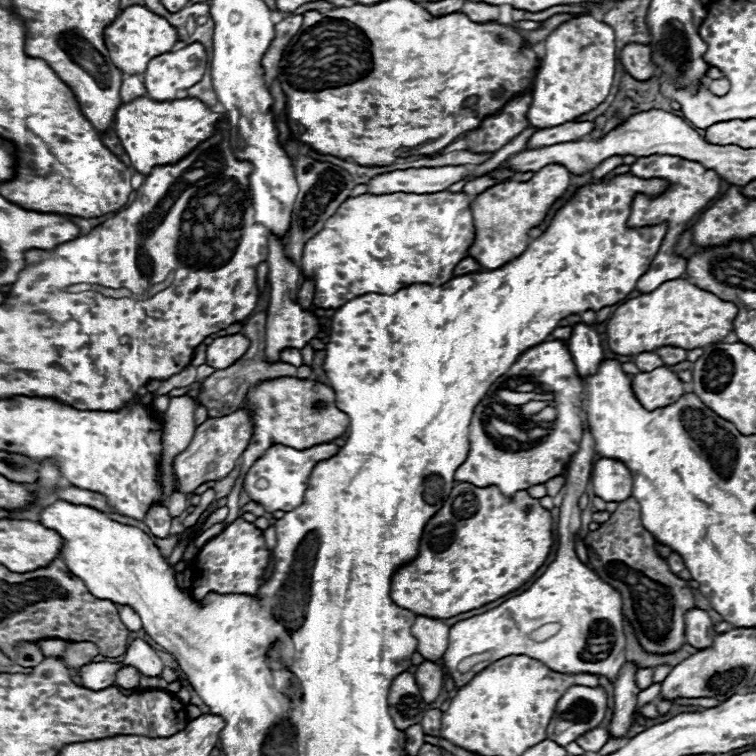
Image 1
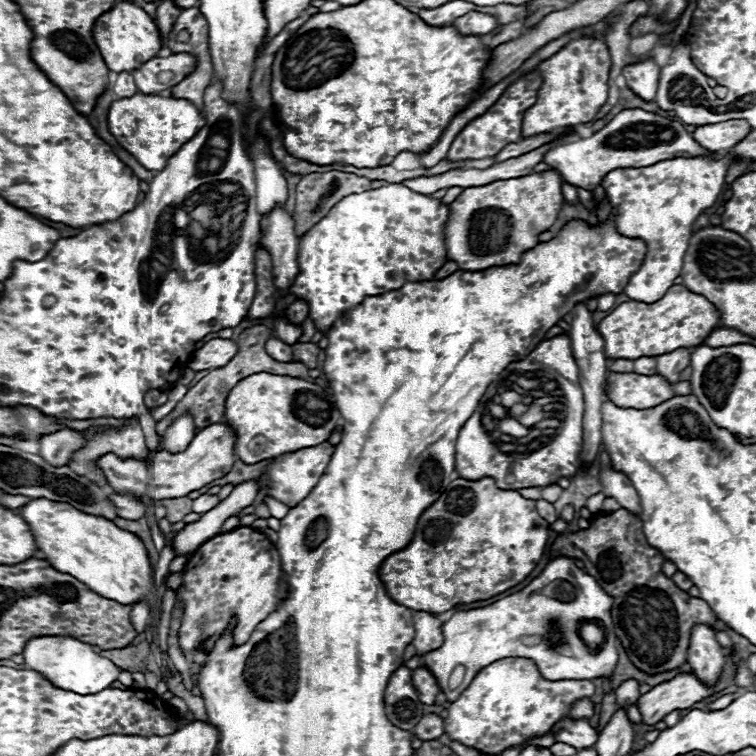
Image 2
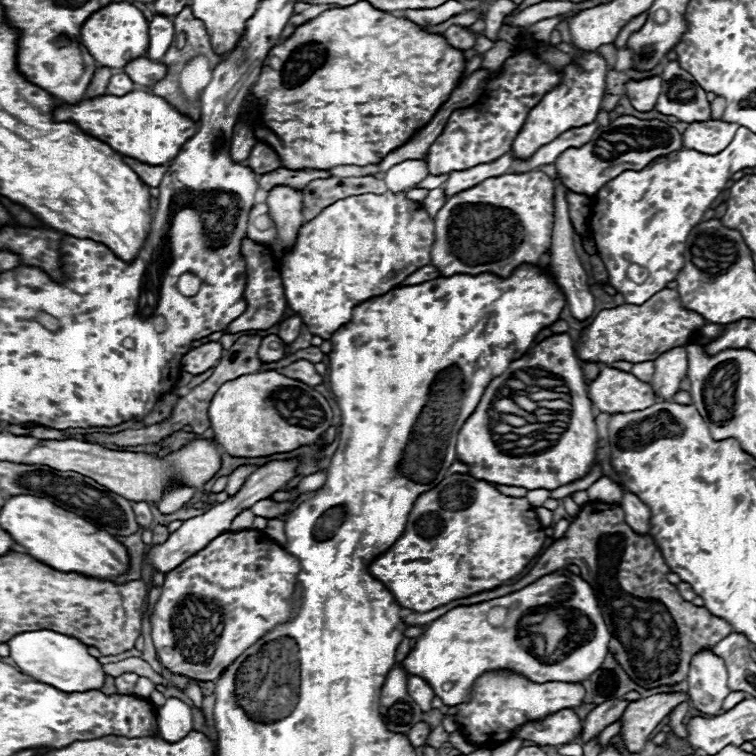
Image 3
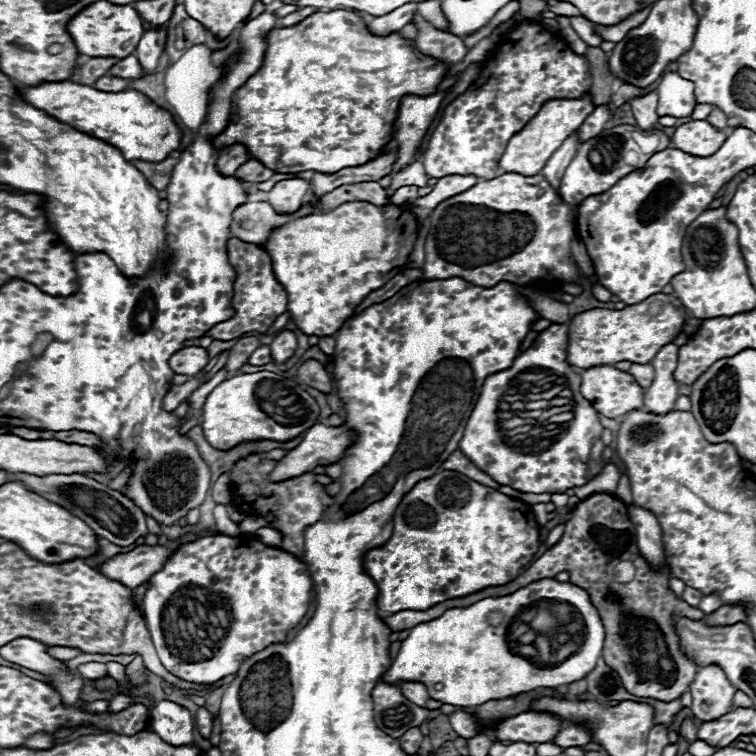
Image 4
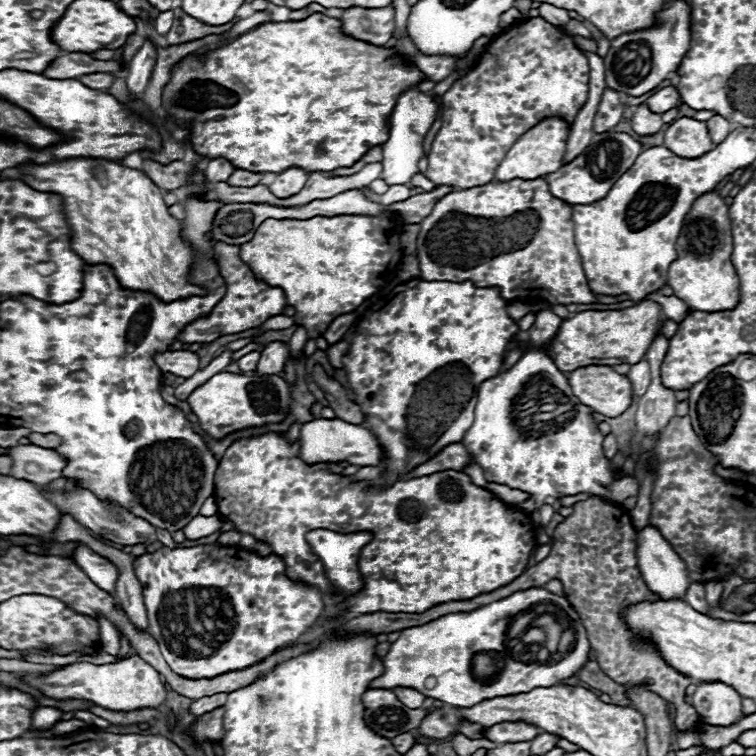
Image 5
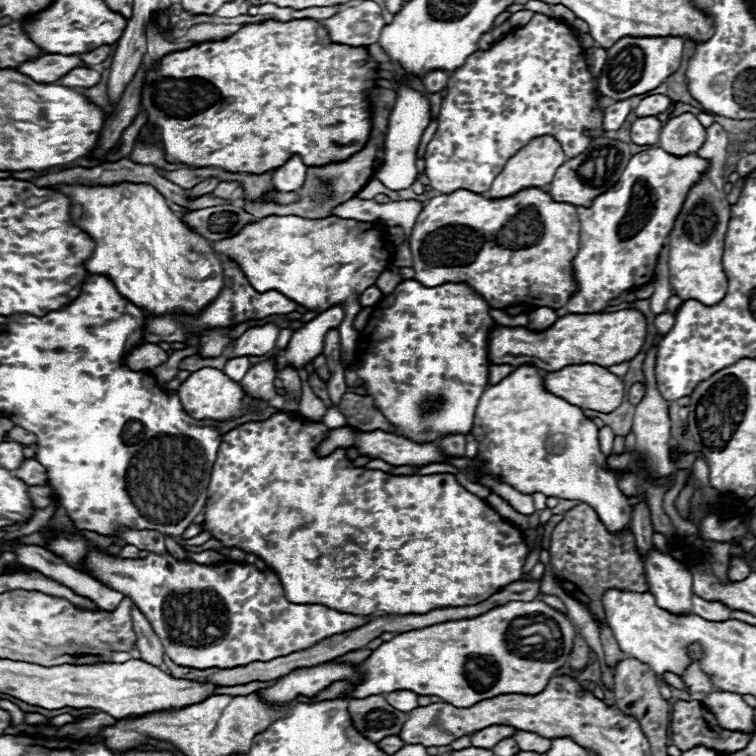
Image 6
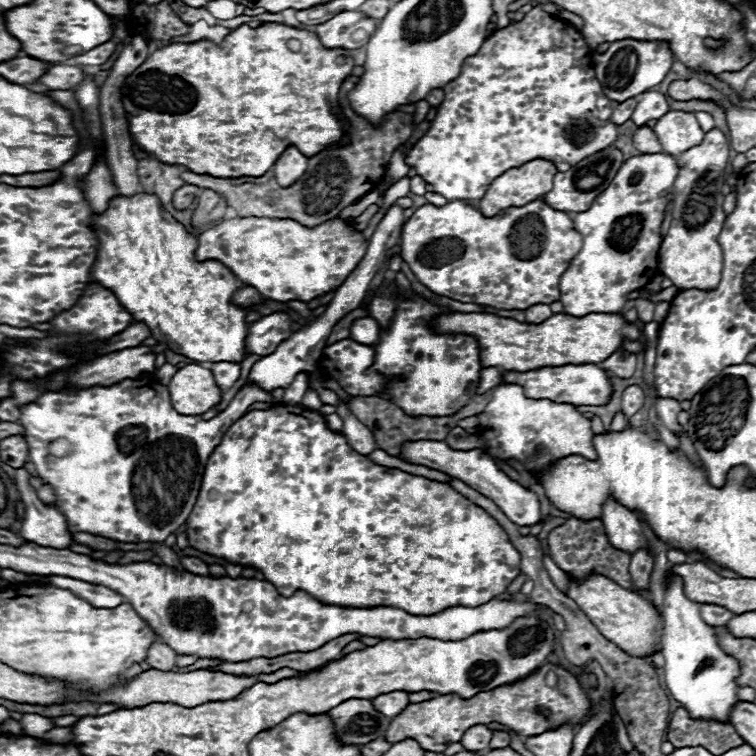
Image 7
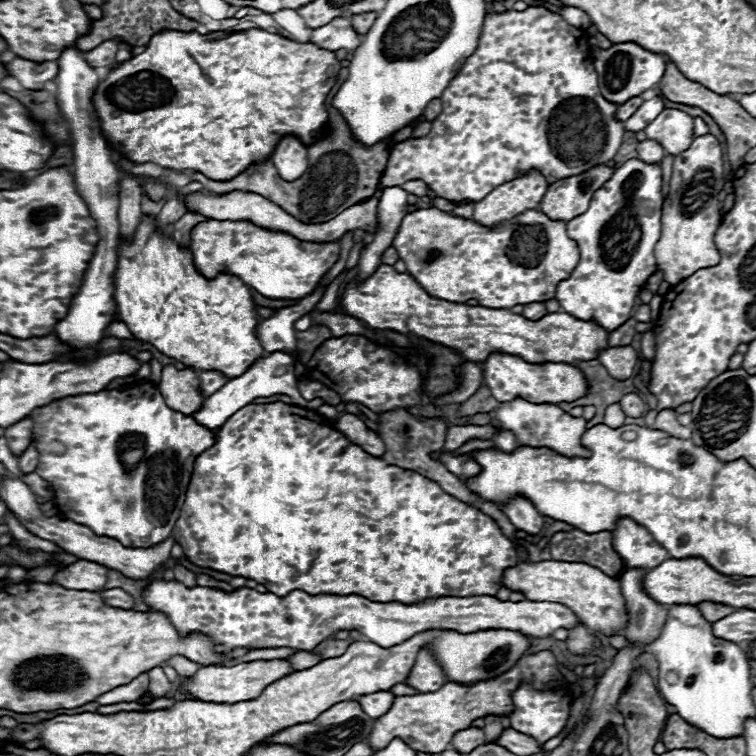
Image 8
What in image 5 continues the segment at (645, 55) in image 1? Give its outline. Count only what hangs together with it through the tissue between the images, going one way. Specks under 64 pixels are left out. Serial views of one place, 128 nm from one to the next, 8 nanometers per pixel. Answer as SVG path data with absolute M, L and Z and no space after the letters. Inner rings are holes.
M640 104L634 118L632 118L632 130L638 134L638 136L652 136L656 134L660 128L664 126L660 114L654 114L648 110L646 104Z

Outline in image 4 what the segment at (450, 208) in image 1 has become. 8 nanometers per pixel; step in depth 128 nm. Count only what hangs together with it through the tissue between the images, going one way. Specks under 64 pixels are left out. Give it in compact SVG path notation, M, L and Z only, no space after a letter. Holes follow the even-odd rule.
M344 202L326 214L310 214L274 228L260 248L270 256L274 276L288 294L294 324L308 336L332 336L372 290L404 270L416 232L416 216L406 206Z

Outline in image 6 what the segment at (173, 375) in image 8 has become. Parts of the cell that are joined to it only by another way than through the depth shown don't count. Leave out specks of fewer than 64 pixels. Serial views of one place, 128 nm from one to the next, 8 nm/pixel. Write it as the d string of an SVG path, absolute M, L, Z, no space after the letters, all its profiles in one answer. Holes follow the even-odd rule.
M200 368L192 372L176 390L182 408L196 420L212 418L212 420L228 420L232 416L238 416L244 412L248 404L244 404L244 394L238 382L230 380L222 370L216 368Z

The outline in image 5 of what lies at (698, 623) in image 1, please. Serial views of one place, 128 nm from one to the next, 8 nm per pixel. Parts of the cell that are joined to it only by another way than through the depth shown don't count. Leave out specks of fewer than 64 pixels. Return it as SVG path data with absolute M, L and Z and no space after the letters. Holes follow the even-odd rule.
M698 684L696 692L692 694L692 706L696 708L696 712L700 712L700 720L704 720L706 724L712 726L732 726L736 724L740 718L744 718L742 712L742 696L728 684Z

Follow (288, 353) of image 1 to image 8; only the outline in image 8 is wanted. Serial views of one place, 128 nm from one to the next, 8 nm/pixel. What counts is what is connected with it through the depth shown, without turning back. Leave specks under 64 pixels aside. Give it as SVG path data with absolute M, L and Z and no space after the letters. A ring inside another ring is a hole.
M198 372L198 380L204 396L212 396L212 392L218 392L228 382L220 372Z

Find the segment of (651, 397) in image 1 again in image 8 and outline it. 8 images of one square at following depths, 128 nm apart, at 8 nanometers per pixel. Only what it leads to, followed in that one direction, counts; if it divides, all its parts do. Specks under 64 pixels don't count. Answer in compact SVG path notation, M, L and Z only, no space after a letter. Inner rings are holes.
M494 352L484 362L480 362L480 368L484 372L484 386L490 388L492 396L498 402L510 402L516 396L520 396L526 402L532 404L558 404L558 402L572 402L586 394L586 380L582 372L570 364L556 364L556 362L544 362L544 364L530 364L518 356Z

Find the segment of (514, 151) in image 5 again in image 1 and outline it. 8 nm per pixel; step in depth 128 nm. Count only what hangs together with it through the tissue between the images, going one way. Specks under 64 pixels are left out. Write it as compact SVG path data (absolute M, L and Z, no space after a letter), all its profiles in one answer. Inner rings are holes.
M578 16L564 22L544 42L546 56L536 72L532 88L532 104L528 110L530 126L554 128L592 112L610 92L616 68L614 30L594 16Z

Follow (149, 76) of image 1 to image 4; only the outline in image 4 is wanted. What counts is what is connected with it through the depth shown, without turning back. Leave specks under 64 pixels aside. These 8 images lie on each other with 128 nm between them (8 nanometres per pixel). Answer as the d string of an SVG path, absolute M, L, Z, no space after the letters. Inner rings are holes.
M128 56L120 62L116 62L110 70L110 76L118 76L118 78L142 78L142 68L136 56Z

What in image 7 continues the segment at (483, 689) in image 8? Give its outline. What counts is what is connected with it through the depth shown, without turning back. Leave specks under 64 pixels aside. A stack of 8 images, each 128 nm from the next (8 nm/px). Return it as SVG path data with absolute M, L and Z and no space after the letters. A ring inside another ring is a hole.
M546 662L536 672L528 674L526 678L514 684L504 684L488 692L478 692L476 696L468 700L460 698L458 694L442 694L432 700L424 700L416 704L410 702L398 716L392 718L384 738L390 744L400 742L404 738L412 738L426 752L444 752L452 742L458 742L462 734L476 724L498 722L498 724L508 726L510 730L516 730L522 736L532 736L532 734L542 734L550 730L552 726L558 728L564 722L576 724L578 720L588 718L590 712L592 710L590 710L588 698L584 690L580 688L578 680L564 668ZM550 676L554 676L554 680L550 680ZM536 706L548 708L552 714L550 720L546 720L544 716L538 716Z

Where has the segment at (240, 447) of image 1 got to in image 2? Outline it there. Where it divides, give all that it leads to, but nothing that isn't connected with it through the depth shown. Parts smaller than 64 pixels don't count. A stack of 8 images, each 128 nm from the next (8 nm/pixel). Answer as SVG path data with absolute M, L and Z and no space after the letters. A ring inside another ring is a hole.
M212 424L200 430L184 452L170 454L166 450L156 452L150 460L134 460L134 458L118 458L116 454L104 454L98 458L98 468L102 470L106 482L116 494L132 494L146 500L166 500L180 498L192 490L200 490L216 478L222 478L230 472L234 464L234 442L236 436L226 424Z

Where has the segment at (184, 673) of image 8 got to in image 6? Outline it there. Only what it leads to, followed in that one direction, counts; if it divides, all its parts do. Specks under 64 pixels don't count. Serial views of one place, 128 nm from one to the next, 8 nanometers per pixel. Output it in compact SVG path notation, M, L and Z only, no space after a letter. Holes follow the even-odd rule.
M132 606L132 624L134 624L134 632L136 632L136 646L142 654L142 660L148 660L150 664L162 666L162 658L164 658L164 646L160 642L160 638L156 636L156 632L152 630L150 622L144 618L144 614Z

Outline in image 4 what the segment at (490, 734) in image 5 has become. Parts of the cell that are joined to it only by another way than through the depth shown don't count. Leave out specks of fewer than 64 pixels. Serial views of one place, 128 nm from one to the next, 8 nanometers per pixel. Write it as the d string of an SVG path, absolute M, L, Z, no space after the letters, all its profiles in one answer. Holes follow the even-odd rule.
M522 712L496 724L496 738L508 742L528 742L542 744L552 742L560 730L560 720L556 716L544 716L544 712Z

